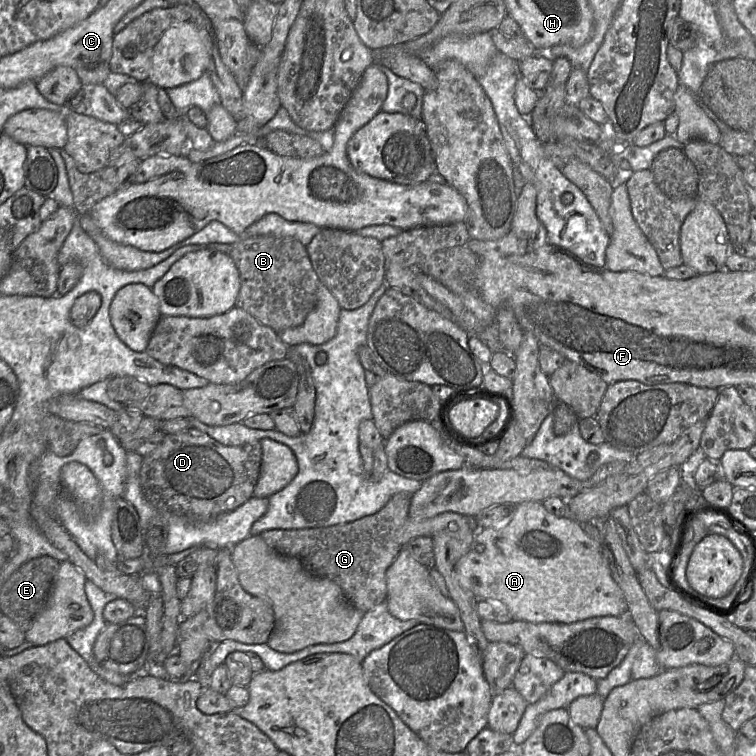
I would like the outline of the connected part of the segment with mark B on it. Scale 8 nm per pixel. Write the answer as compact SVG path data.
M262 235L232 245L230 257L236 264L241 287L237 307L277 333L302 325L317 304L320 283L307 252L307 246L291 237Z

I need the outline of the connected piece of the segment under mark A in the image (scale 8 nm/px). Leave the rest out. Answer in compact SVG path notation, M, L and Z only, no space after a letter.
M524 502L515 506L513 517L505 526L479 529L475 534L469 551L458 561L456 573L460 584L476 599L503 604L508 609L513 621L572 624L593 617L628 615L628 606L623 592L612 577L608 562L603 555L602 547L582 530L579 522L571 518L552 515L545 510L540 502Z

